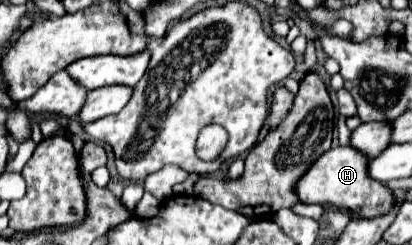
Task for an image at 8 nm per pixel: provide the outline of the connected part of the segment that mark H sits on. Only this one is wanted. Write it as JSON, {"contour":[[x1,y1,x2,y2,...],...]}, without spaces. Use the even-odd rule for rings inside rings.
{"contour":[[350,146,330,148,322,154,310,170,296,184,296,194,304,204,330,204,342,210,356,210,362,218,378,218,388,214,396,206,394,192,384,184,368,178,368,162,364,154,352,150]]}

